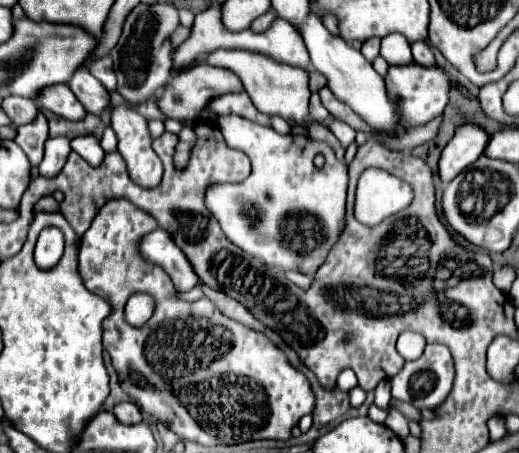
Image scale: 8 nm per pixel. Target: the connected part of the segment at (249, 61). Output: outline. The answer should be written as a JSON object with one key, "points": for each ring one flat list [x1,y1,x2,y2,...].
{"points":[[218,49,208,55,206,63,234,71,242,79,244,89,250,95,250,99,258,111,262,111,266,115,278,115,278,117,286,119,292,127,306,123,308,99,310,99,308,71,290,67,290,65,282,65,270,57,264,57,264,55,258,55,252,51,240,51,240,49]]}

